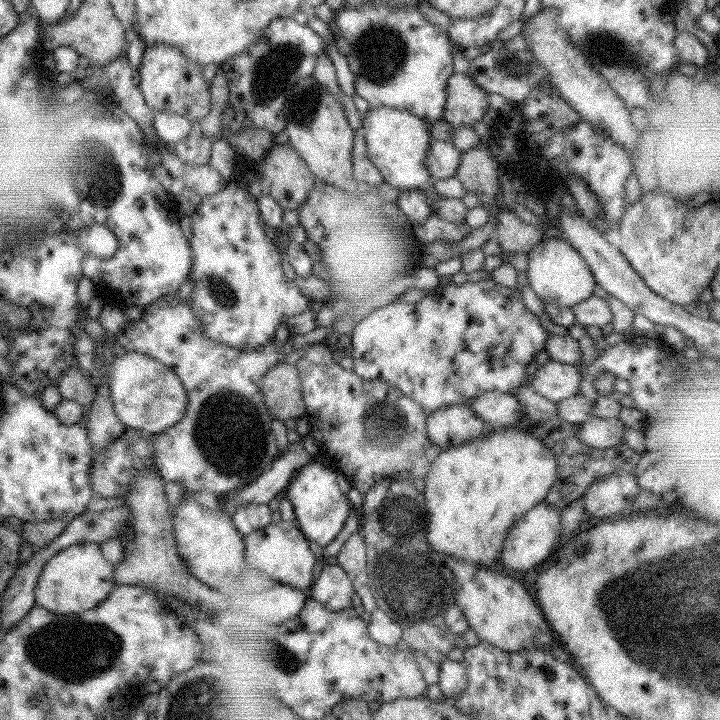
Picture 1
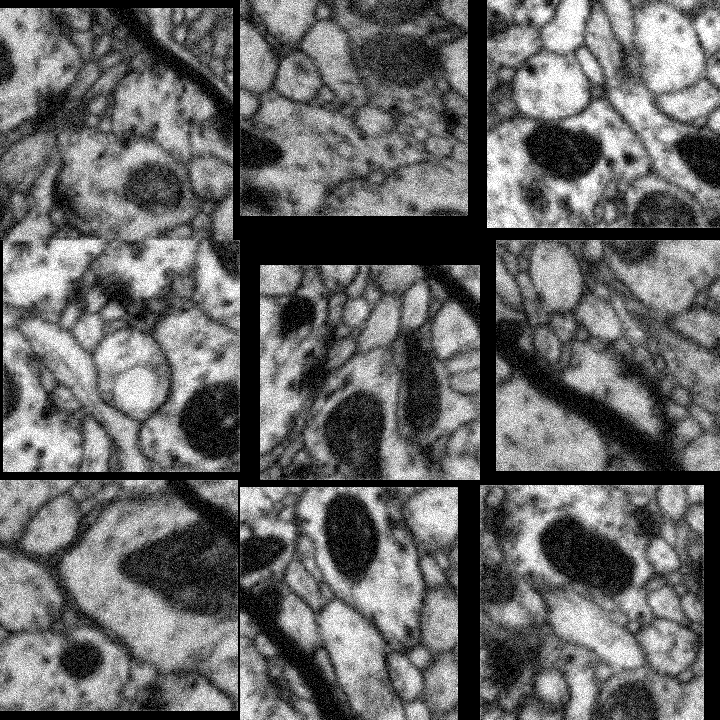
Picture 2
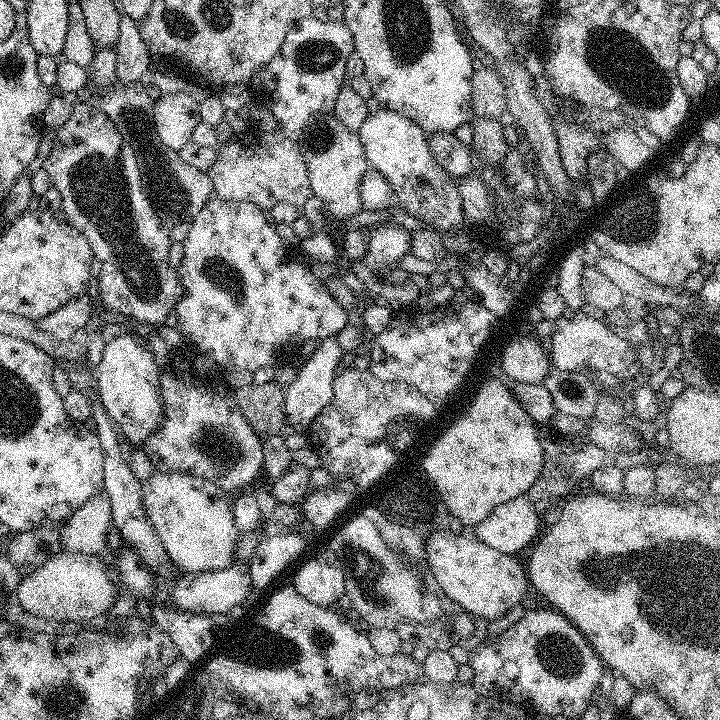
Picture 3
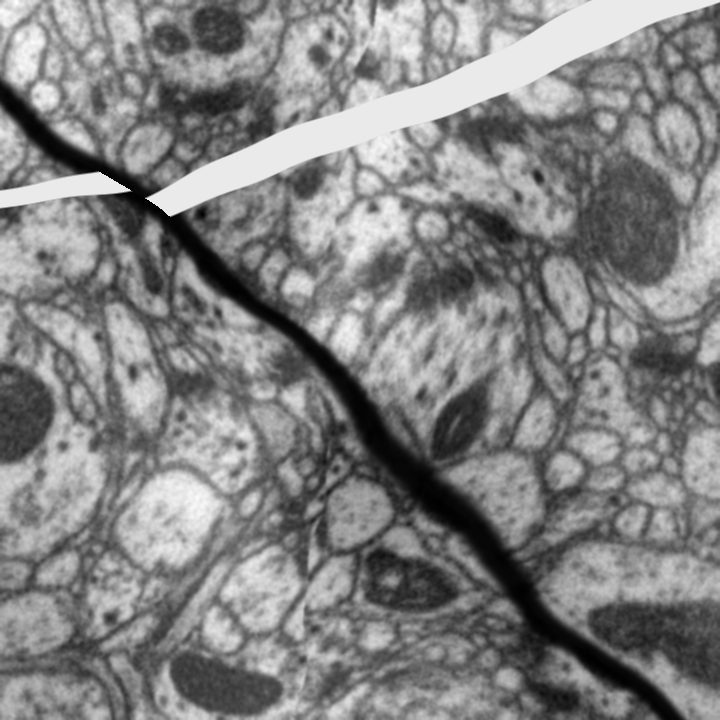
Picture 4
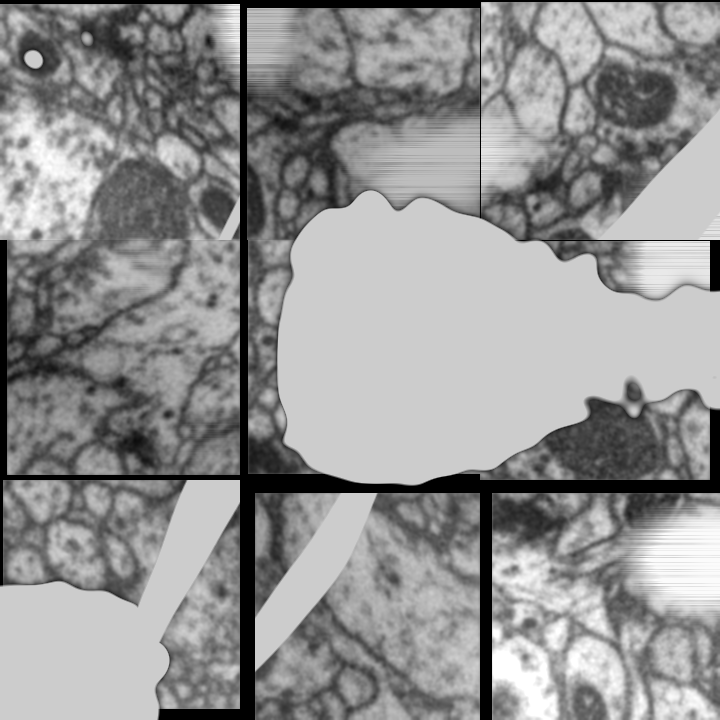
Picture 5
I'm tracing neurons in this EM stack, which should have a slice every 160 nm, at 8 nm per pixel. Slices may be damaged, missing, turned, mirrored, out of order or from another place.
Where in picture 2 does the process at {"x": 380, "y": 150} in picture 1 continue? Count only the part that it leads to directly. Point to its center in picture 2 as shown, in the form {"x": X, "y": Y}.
{"x": 355, "y": 645}

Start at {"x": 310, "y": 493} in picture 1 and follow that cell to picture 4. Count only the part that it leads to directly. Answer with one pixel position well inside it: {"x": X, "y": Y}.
{"x": 360, "y": 516}

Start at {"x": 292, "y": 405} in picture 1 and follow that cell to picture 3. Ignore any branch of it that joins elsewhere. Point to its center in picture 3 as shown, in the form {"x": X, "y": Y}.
{"x": 263, "y": 407}

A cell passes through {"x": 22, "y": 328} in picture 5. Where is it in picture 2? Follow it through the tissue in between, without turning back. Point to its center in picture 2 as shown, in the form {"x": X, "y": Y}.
{"x": 568, "y": 32}

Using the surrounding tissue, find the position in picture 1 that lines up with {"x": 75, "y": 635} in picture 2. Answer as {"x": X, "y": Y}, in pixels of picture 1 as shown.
{"x": 546, "y": 650}

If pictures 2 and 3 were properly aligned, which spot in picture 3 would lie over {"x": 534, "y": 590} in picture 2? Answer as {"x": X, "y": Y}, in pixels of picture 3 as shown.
{"x": 569, "y": 92}

